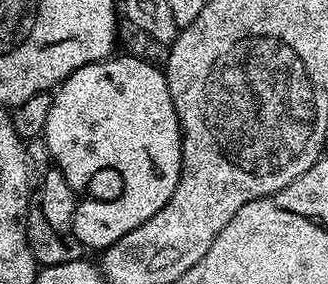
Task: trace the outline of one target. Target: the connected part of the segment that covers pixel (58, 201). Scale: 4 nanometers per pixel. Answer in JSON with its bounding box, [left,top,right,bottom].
[28,167,86,266]

